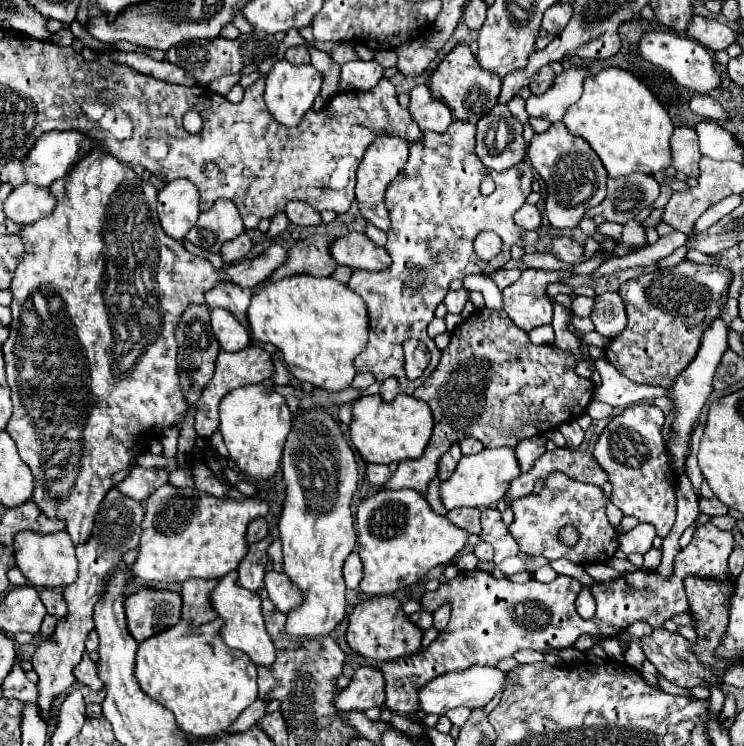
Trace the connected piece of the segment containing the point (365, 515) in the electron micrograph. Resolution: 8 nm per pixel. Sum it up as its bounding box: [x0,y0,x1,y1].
[356,489,470,595]

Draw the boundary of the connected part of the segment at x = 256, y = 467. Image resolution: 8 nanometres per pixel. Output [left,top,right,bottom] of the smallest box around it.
[220,383,292,479]

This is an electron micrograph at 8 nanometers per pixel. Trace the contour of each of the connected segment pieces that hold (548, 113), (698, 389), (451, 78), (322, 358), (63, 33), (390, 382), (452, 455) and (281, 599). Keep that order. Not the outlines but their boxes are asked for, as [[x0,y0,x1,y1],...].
[[526,67,588,123],[668,319,728,475],[428,45,502,123],[248,277,368,393],[46,29,76,46],[380,377,400,401],[438,443,462,481],[264,571,302,613]]

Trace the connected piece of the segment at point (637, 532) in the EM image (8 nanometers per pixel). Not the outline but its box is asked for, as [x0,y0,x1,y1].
[620,523,656,555]

